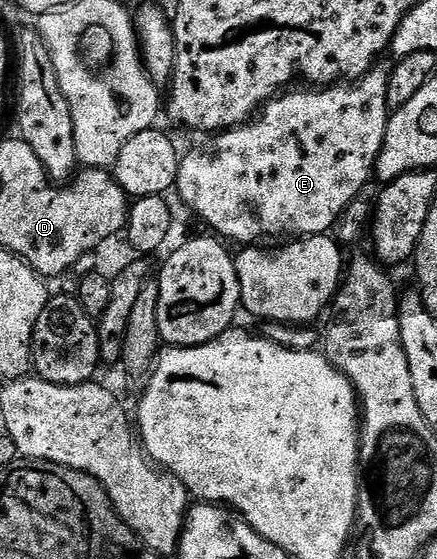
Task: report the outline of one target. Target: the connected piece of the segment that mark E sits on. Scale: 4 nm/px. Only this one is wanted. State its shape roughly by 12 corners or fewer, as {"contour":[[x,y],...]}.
{"contour":[[387,71],[283,92],[178,163],[219,239],[330,234],[372,178]]}

